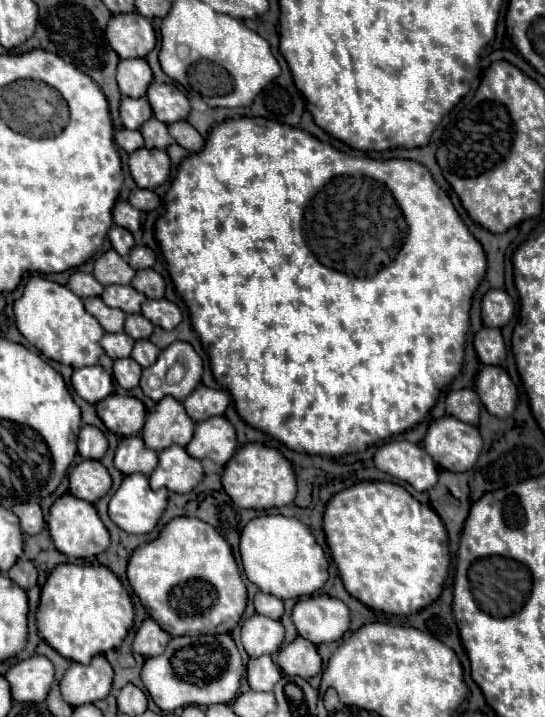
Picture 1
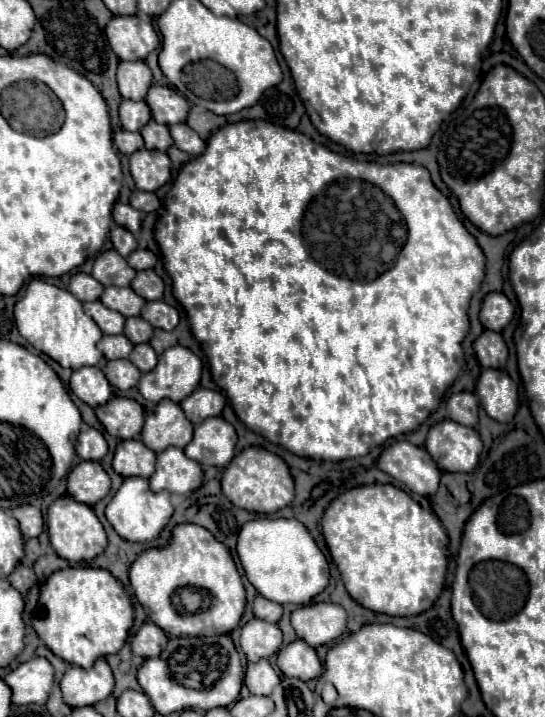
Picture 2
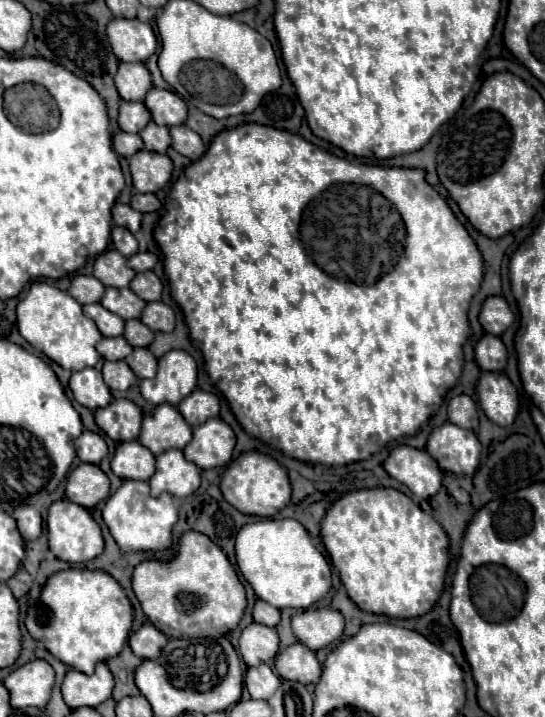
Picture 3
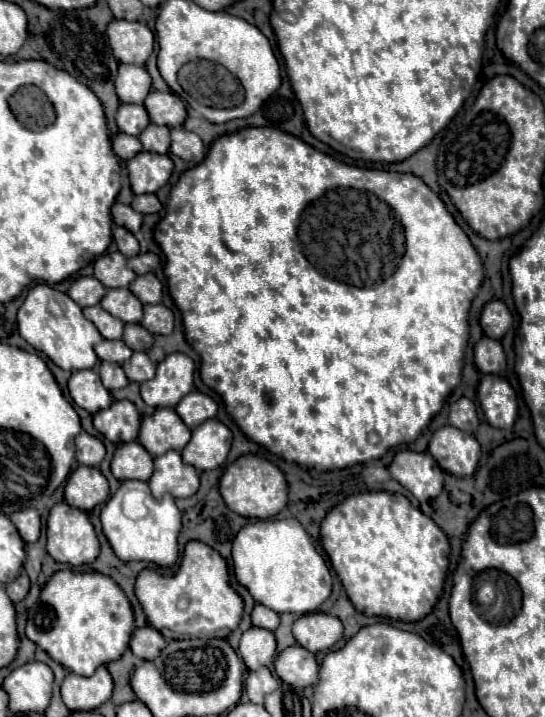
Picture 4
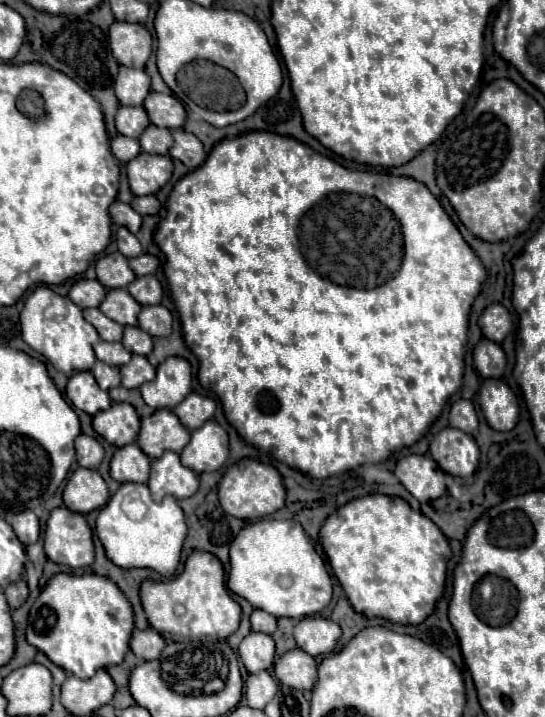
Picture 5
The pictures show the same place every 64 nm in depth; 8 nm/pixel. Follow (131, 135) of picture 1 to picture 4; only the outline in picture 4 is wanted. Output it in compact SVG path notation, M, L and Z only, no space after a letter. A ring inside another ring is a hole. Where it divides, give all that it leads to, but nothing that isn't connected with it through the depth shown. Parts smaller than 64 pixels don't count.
M120 132L120 134L116 134L116 136L112 138L112 150L114 150L114 154L116 154L118 158L130 160L132 156L136 156L136 154L142 150L142 144L140 144L140 140L138 140L136 136L124 136L124 134Z

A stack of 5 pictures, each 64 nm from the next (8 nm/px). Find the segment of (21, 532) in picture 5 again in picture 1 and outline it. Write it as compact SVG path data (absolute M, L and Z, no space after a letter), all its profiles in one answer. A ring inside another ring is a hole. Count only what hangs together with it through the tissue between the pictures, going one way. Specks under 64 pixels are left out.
M36 502L16 504L16 508L12 508L12 512L18 516L24 534L34 536L44 528L44 514L42 514L42 508Z

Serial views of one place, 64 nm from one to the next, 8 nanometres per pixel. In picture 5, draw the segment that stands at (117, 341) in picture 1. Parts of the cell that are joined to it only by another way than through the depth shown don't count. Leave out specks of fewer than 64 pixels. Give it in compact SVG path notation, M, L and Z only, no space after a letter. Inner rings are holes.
M98 342L94 352L96 352L98 360L112 364L112 366L128 364L128 360L132 358L132 354L120 342Z

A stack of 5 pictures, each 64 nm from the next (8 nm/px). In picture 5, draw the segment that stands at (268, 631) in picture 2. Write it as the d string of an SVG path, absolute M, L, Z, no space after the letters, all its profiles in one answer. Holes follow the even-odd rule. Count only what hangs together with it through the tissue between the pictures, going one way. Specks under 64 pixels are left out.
M250 632L240 648L240 658L250 674L256 674L260 670L270 670L274 664L274 644L270 636L264 636L262 632Z

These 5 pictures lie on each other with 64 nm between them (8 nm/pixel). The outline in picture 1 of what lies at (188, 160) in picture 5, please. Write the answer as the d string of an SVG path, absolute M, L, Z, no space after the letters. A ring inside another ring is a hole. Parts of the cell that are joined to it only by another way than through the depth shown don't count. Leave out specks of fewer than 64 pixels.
M184 120L184 122L176 122L176 124L170 124L168 130L170 130L172 138L174 138L180 146L184 146L186 150L190 150L190 152L200 152L200 150L204 148L204 138L202 138L186 120Z

